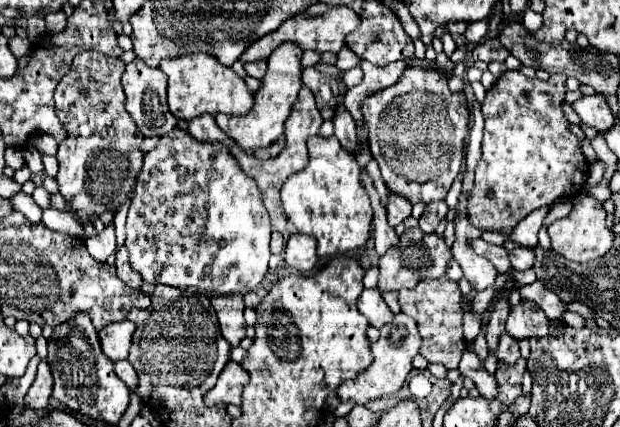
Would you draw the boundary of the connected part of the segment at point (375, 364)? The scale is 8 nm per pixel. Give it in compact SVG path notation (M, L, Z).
M398 313L390 325L380 329L380 339L370 345L372 365L362 375L358 375L356 381L342 383L338 387L338 399L342 403L350 401L354 405L366 405L368 401L400 391L408 373L412 371L412 359L418 355L418 349L420 349L420 335L418 335L418 327L414 319L410 319L404 313Z

